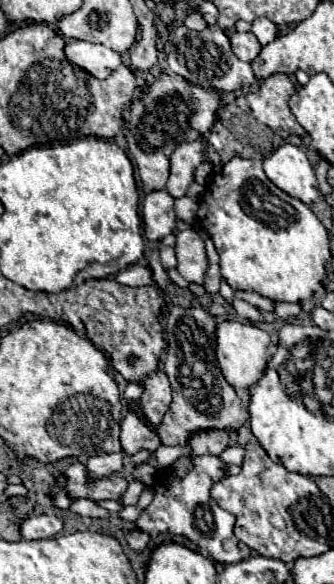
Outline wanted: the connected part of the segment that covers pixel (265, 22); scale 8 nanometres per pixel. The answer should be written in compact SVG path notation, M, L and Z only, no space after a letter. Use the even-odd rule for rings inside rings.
M259 17L251 25L251 33L255 33L255 37L259 39L261 45L267 45L267 43L271 43L277 37L277 27L269 19Z

